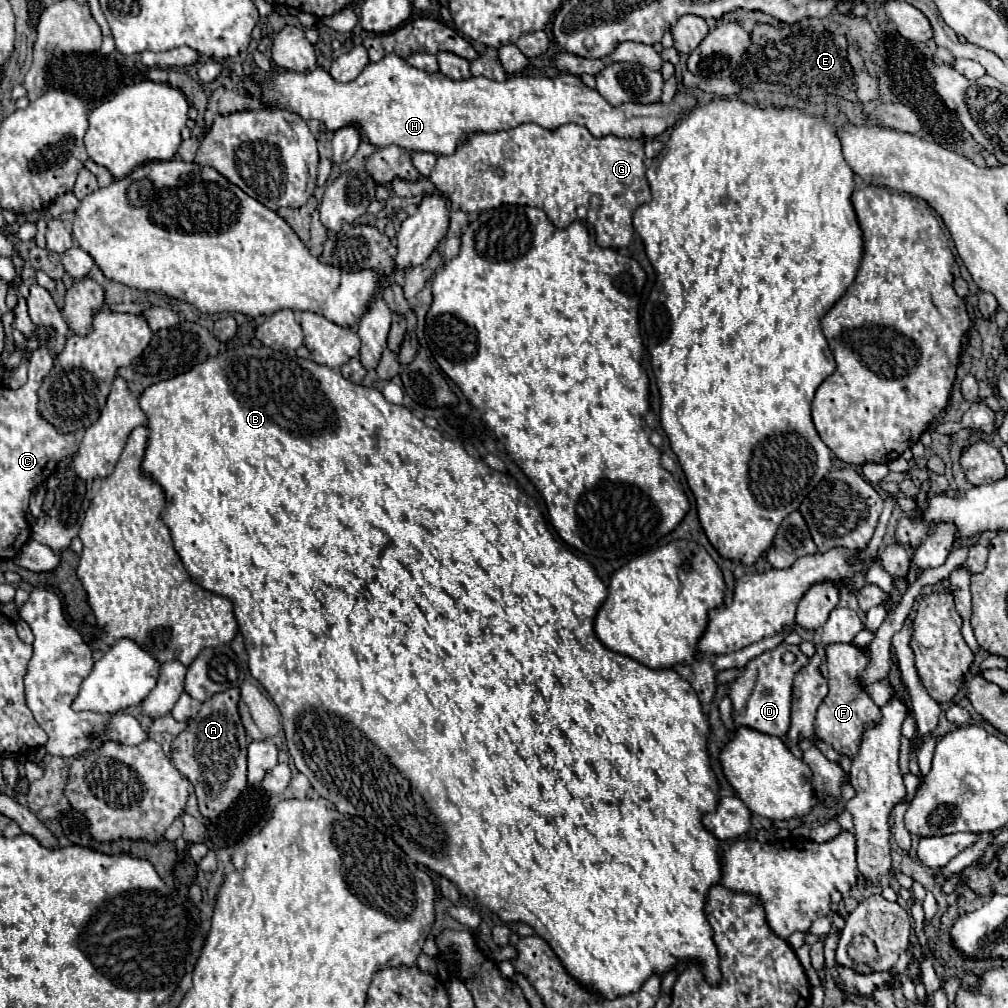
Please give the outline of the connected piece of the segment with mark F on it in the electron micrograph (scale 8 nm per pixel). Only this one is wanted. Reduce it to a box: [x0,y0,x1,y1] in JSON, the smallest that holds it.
[816,644,878,758]

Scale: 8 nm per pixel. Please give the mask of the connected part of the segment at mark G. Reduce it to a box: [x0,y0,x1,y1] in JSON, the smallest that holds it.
[430,124,650,248]

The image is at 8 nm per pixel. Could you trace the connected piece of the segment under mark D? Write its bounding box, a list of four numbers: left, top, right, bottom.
[734,644,808,738]

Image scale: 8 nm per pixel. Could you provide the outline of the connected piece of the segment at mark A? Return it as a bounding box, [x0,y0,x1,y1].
[172,688,246,818]

